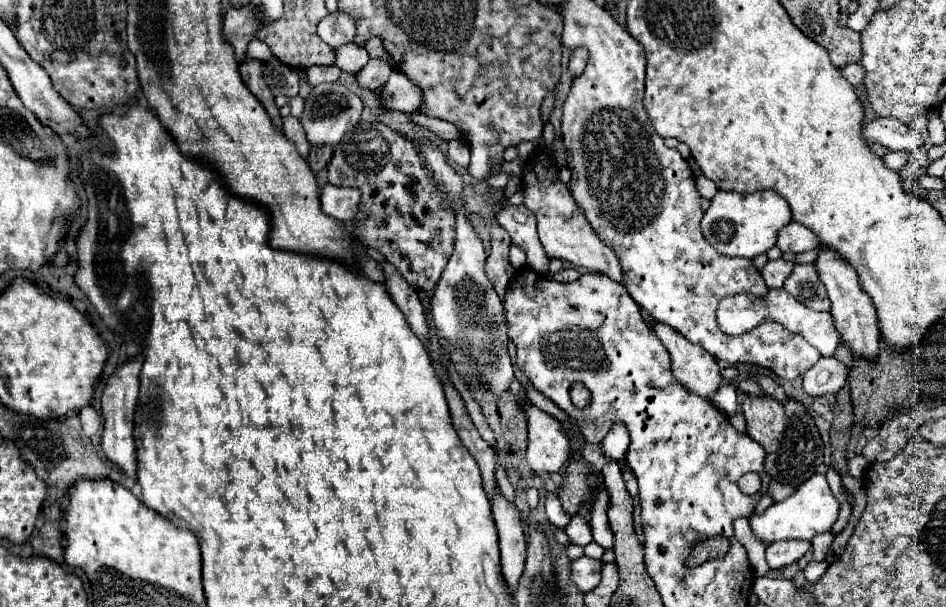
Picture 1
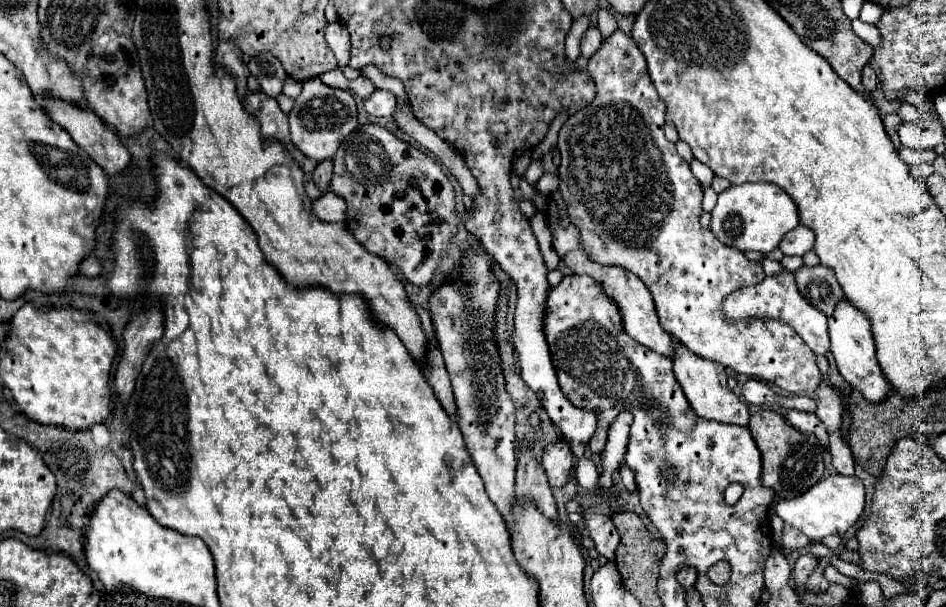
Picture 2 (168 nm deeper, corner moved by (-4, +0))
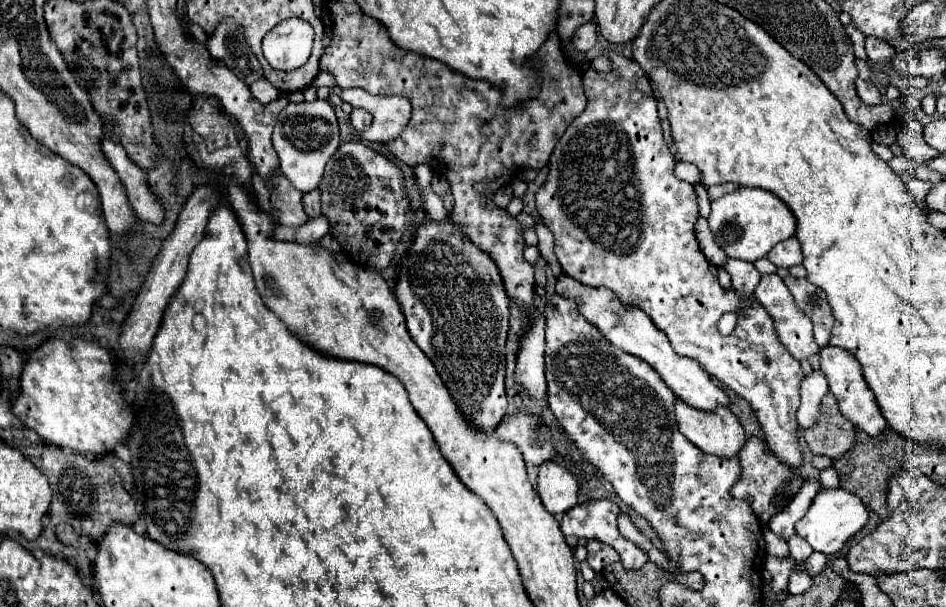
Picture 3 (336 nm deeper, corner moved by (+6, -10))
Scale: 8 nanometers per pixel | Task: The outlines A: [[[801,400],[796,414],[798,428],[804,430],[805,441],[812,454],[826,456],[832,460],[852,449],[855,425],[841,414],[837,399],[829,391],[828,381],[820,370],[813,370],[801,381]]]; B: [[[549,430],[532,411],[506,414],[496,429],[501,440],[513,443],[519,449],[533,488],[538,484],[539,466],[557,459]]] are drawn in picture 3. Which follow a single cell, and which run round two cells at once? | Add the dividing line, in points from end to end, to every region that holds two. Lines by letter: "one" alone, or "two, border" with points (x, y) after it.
A: two, border (830, 392), (820, 402), (817, 420), (809, 427), (803, 429)
B: one

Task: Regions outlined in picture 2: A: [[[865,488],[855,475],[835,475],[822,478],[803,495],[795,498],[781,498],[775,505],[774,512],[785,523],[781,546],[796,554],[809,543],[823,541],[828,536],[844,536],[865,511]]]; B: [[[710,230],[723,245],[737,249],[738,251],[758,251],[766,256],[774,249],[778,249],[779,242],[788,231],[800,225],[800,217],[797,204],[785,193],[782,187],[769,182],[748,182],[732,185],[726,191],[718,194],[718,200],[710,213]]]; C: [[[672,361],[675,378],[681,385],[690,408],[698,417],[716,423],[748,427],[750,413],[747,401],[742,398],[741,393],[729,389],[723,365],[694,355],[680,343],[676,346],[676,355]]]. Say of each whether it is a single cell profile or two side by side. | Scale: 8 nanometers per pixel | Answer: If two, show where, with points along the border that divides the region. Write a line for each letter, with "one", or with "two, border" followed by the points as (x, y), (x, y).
A: two, border (785, 524), (787, 523), (798, 528), (811, 542)
B: one
C: one

